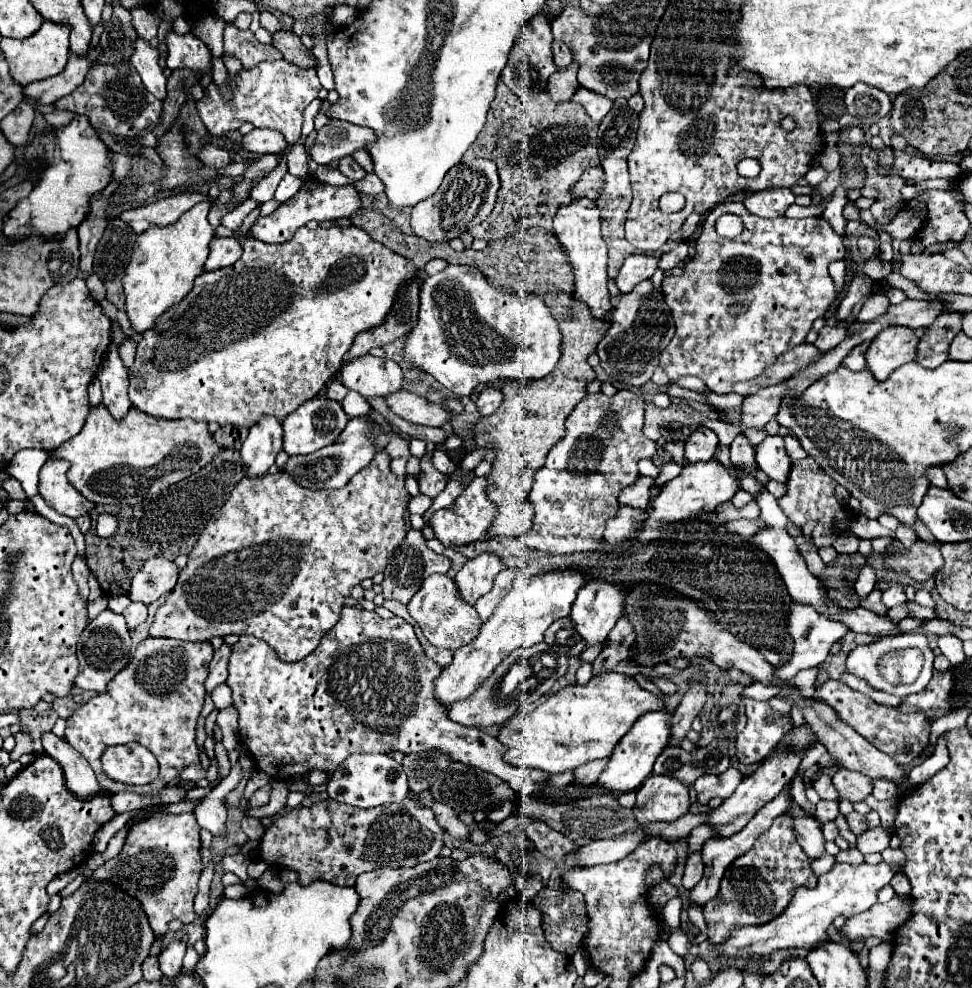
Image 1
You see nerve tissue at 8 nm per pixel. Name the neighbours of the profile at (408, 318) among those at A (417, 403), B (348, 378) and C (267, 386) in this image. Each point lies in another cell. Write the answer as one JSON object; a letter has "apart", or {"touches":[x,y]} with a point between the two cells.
{"A":"apart","B":{"touches":[357,357]},"C":{"touches":[384,318]}}

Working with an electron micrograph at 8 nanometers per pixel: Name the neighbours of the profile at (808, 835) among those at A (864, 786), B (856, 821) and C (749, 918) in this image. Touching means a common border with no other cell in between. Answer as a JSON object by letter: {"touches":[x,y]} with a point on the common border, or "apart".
{"A":"apart","B":"apart","C":{"touches":[795,836]}}

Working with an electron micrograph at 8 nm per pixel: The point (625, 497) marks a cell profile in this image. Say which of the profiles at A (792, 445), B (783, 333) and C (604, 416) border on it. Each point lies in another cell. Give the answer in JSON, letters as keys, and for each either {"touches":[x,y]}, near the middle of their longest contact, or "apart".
{"A":"apart","B":"apart","C":{"touches":[624,488]}}

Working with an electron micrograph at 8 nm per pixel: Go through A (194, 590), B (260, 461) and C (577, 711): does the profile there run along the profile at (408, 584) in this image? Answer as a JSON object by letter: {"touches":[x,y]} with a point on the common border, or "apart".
{"A":{"touches":[395,549]},"B":"apart","C":"apart"}

